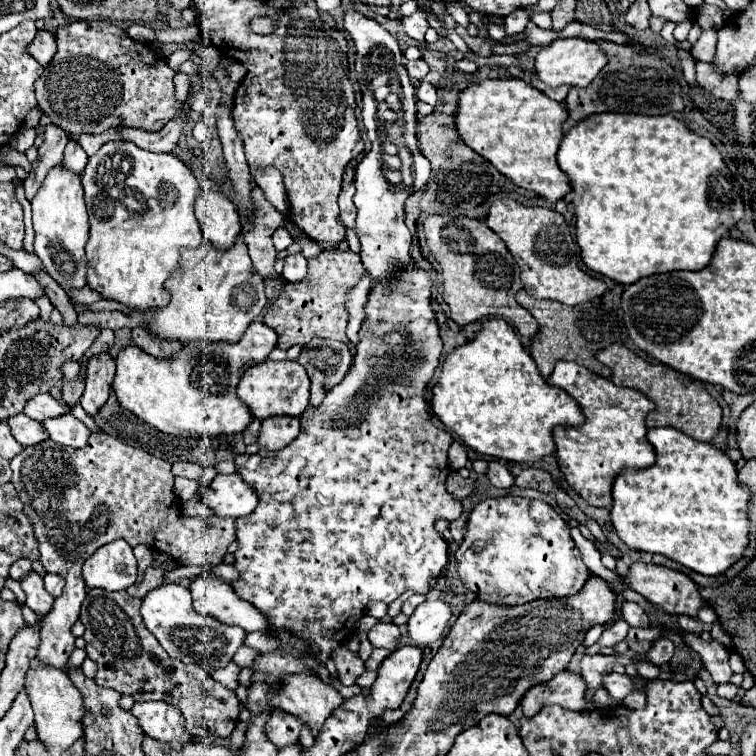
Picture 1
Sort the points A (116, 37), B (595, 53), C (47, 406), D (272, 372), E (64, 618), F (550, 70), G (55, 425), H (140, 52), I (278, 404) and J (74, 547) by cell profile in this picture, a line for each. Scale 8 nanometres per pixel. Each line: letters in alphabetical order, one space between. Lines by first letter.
A H
B F
C
D I
E J
G

